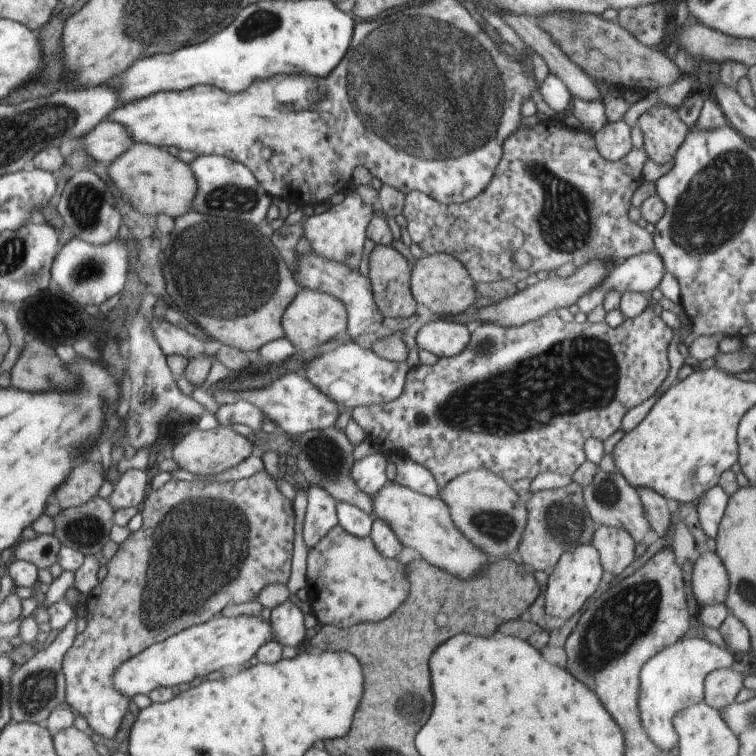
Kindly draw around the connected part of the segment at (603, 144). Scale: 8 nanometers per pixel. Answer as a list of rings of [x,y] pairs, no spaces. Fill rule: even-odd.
[[[624,120],[606,123],[593,134],[598,152],[609,161],[620,160],[633,149],[630,139],[631,128]]]

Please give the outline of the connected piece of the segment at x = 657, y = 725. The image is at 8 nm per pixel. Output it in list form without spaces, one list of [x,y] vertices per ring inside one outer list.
[[[684,636],[668,648],[664,648],[642,666],[639,681],[638,708],[648,736],[666,754],[678,744],[678,733],[673,718],[684,707],[705,700],[705,680],[716,669],[734,666],[734,656],[709,640],[698,636]]]

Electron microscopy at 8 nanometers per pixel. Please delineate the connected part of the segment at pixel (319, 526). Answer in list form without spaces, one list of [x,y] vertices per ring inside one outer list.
[[[311,484],[306,487],[306,490],[308,492],[308,504],[304,514],[301,536],[306,548],[310,550],[339,523],[336,515],[336,500],[318,484]]]

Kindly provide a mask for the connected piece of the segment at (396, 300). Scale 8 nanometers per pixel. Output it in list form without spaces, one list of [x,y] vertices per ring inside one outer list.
[[[376,245],[369,257],[369,275],[374,300],[384,317],[408,318],[416,312],[416,299],[411,293],[411,267],[408,260],[391,245]]]

